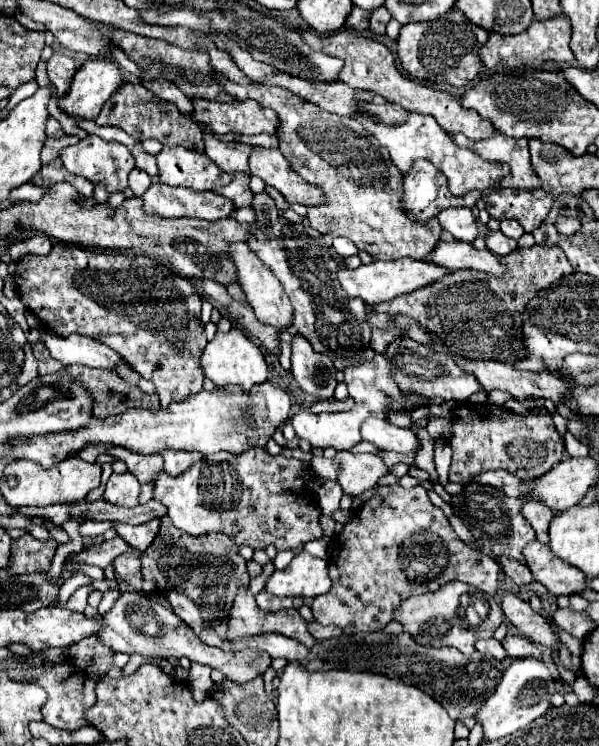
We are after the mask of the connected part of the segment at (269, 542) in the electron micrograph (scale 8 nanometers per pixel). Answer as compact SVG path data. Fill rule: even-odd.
M250 448L240 456L218 452L200 460L178 478L170 478L166 472L162 472L154 482L154 498L168 508L172 524L186 534L200 536L208 532L222 532L230 536L238 546L250 546L254 550L274 546L278 552L292 550L294 554L298 554L302 552L306 542L324 536L320 528L322 510L320 506L316 508L316 498L304 482L304 472L304 462L284 456L270 456L266 448Z

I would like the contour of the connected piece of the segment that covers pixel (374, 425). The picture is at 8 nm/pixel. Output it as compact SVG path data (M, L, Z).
M368 418L362 424L362 438L376 444L380 450L392 450L402 454L416 454L420 450L420 442L412 430L398 428L380 418Z

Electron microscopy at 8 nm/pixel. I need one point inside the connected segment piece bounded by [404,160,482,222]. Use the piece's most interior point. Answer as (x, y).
(425, 192)

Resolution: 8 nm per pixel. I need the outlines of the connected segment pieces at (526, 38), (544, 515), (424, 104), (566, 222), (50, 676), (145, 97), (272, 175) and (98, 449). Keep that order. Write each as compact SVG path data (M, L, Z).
M560 14L556 18L538 22L514 36L500 36L500 34L490 34L488 42L484 48L480 48L480 60L482 64L492 70L492 72L504 72L512 68L538 68L542 62L572 62L574 54L570 50L570 20Z
M526 500L524 508L522 508L522 514L532 524L532 528L536 530L538 542L548 544L548 526L550 526L550 520L552 520L554 512L548 506L544 506L542 502Z
M312 30L300 32L300 34L304 36L304 40L308 42L310 48L322 50L322 52L326 52L330 56L346 60L346 64L344 64L344 68L340 72L340 80L346 82L348 86L380 94L388 102L394 102L394 104L402 106L408 112L430 114L430 116L436 118L436 122L448 134L464 134L466 138L470 138L474 142L486 140L488 136L496 134L496 128L494 128L494 124L490 120L482 120L482 116L478 112L472 112L472 110L464 108L456 96L452 96L448 92L428 88L428 86L422 86L422 84L402 76L398 72L398 68L396 68L396 60L392 56L392 52L382 42L376 42L372 38L364 38L364 36L360 36L360 34L352 32L352 30L340 30L340 32L334 32L332 36L316 34Z
M560 216L555 222L557 231L565 236L572 236L582 230L580 220L576 218L568 218L568 216Z
M90 636L78 644L68 648L54 648L46 650L46 662L42 668L42 676L32 678L28 682L38 682L48 692L48 702L42 708L44 720L54 728L82 728L88 722L82 718L82 710L90 708L96 702L96 682L106 678L106 670L112 666L114 650L100 644L100 638Z
M126 82L124 86L120 86L110 96L110 100L104 102L104 108L102 108L96 124L118 126L140 142L148 140L148 138L156 138L164 146L184 146L184 148L190 148L190 150L196 150L196 152L204 150L202 148L202 128L196 126L184 114L180 114L174 104L164 102L158 96L154 96L140 82Z
M256 146L250 156L250 172L254 176L260 176L268 186L276 188L290 204L298 202L304 206L320 206L326 202L324 192L300 178L290 168L280 150Z
M86 446L78 456L82 458L82 460L88 460L88 462L96 462L96 456L98 454L104 454L104 452L110 452L106 446Z

